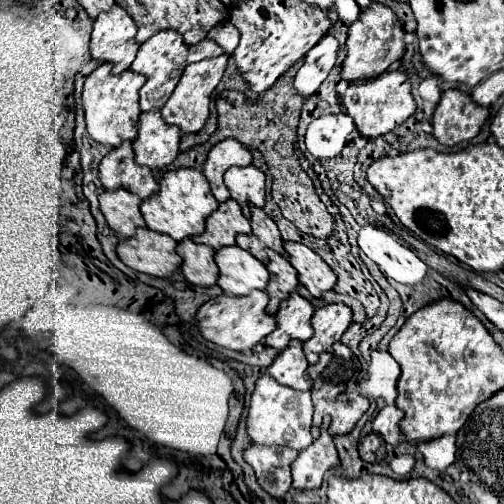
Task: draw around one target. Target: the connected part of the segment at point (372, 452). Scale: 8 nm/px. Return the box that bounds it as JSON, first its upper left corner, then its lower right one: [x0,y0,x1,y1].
[360,434,386,462]

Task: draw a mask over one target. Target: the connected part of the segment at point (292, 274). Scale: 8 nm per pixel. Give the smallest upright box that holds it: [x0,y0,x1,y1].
[266,250,298,314]

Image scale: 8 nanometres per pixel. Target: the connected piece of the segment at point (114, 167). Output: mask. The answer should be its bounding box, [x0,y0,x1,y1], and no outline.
[100,142,158,200]

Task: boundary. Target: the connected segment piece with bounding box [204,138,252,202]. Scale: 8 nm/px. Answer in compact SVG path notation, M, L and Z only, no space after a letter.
M232 138L222 140L220 144L216 144L210 150L206 164L204 164L204 174L210 182L214 198L218 202L224 202L224 200L230 198L230 192L228 192L224 180L222 180L224 172L230 166L250 166L250 164L252 164L252 152L244 144L240 144Z

